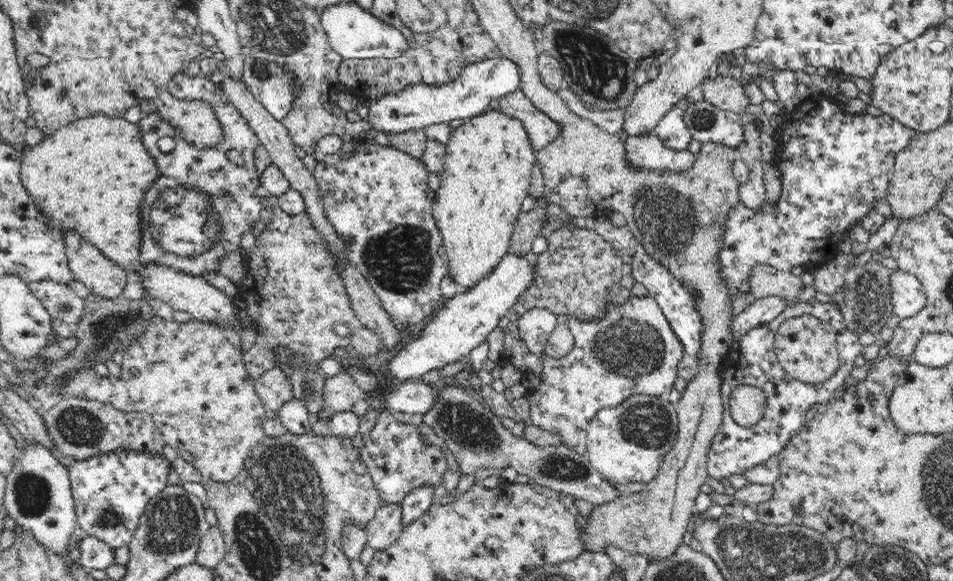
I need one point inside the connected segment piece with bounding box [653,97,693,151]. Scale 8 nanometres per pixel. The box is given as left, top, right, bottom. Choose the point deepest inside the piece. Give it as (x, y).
(671, 130)

